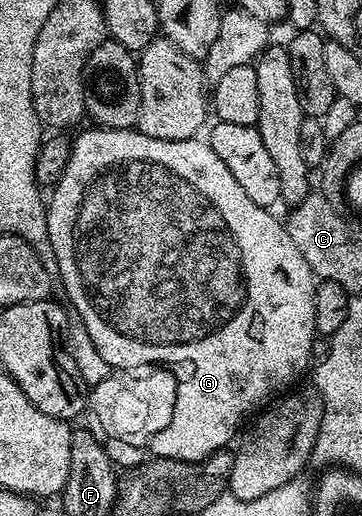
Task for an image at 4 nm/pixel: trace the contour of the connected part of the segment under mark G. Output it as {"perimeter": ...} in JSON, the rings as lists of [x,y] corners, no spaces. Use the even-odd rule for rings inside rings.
{"perimeter":[[[135,127],[90,128],[71,141],[69,163],[61,179],[50,190],[51,197],[49,193],[49,200],[46,202],[49,243],[57,259],[58,280],[63,280],[63,289],[67,292],[68,299],[75,304],[74,312],[83,320],[85,331],[89,331],[89,339],[93,339],[97,351],[101,351],[101,359],[105,359],[105,363],[119,371],[135,371],[143,367],[139,365],[155,365],[158,361],[163,367],[180,365],[180,369],[177,369],[179,393],[175,396],[173,419],[151,434],[149,449],[157,457],[178,461],[204,461],[212,453],[227,447],[231,436],[238,431],[239,424],[247,416],[250,418],[260,406],[270,402],[280,391],[294,386],[294,381],[306,371],[307,364],[308,369],[312,364],[311,344],[317,340],[313,319],[313,295],[317,284],[315,272],[311,270],[309,263],[305,263],[305,255],[297,251],[297,243],[293,243],[286,224],[280,218],[278,221],[271,209],[253,203],[253,199],[245,195],[245,191],[237,184],[237,179],[233,179],[229,167],[225,167],[225,163],[217,159],[217,151],[213,151],[206,140],[149,139],[149,135],[140,133]]]}

